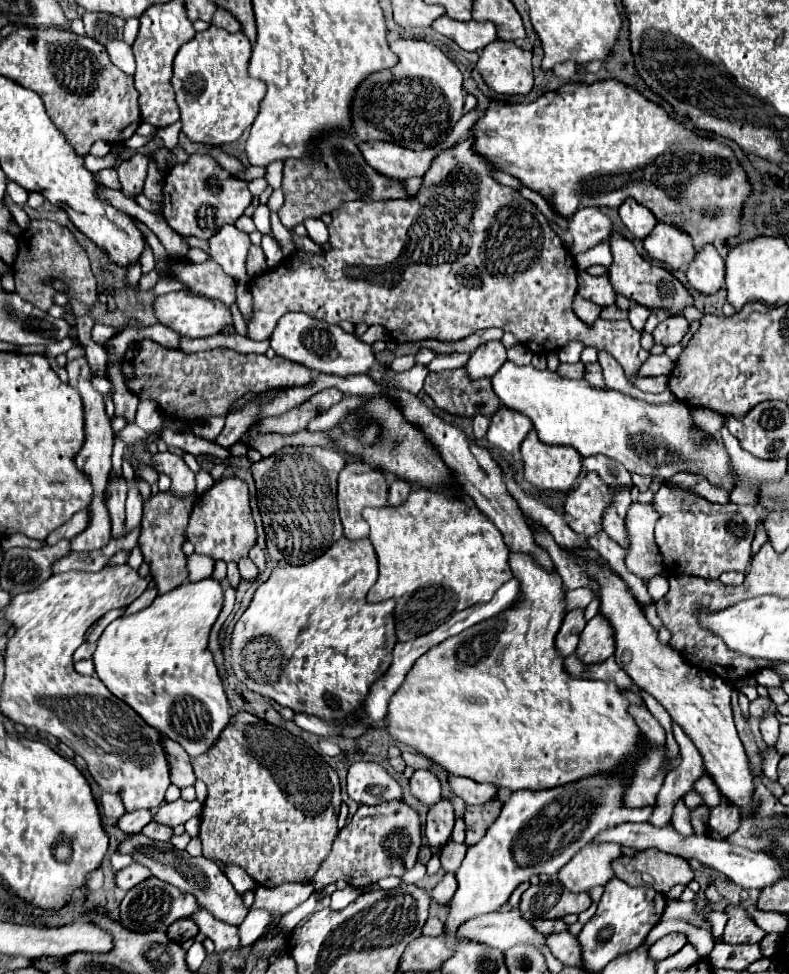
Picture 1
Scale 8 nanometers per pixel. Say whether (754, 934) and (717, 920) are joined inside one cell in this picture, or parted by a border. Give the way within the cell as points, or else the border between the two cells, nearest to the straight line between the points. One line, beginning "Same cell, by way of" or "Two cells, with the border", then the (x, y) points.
Two cells, with the border (720, 937), (724, 933), (724, 928), (726, 927), (727, 922), (727, 914), (724, 911)

